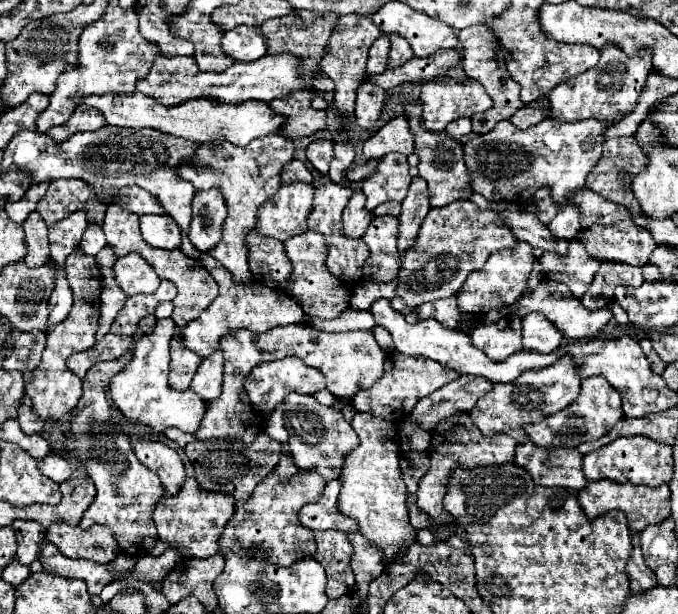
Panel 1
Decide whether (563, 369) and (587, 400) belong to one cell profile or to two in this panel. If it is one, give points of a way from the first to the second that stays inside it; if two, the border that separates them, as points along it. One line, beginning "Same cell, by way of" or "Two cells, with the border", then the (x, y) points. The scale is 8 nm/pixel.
Two cells, with the border (536, 423), (540, 423), (544, 418), (557, 414), (560, 410), (565, 410), (566, 406), (572, 404), (578, 397), (578, 394), (580, 394), (583, 379)

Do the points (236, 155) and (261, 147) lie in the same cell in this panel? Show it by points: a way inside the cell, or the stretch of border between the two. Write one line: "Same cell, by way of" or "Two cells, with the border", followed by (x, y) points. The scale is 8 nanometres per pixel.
Same cell, by way of (249, 154)

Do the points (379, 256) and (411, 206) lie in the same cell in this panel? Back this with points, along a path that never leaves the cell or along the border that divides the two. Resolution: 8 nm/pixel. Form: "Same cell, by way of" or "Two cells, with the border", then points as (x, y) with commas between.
Two cells, with the border (398, 217), (399, 226), (397, 237), (397, 251), (400, 262)

